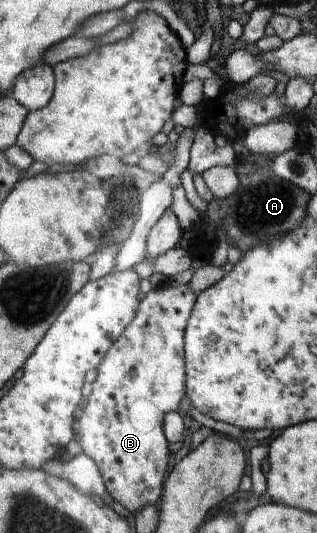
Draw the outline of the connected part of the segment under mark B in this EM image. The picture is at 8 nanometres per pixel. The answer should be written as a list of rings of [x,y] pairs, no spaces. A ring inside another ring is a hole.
[[[168,280],[145,295],[136,310],[135,319],[111,345],[96,368],[97,377],[83,415],[76,424],[77,441],[97,465],[108,495],[133,514],[145,505],[157,505],[163,495],[163,480],[170,462],[163,417],[169,411],[178,411],[181,399],[185,398],[183,337],[197,297],[188,284],[171,285]]]

